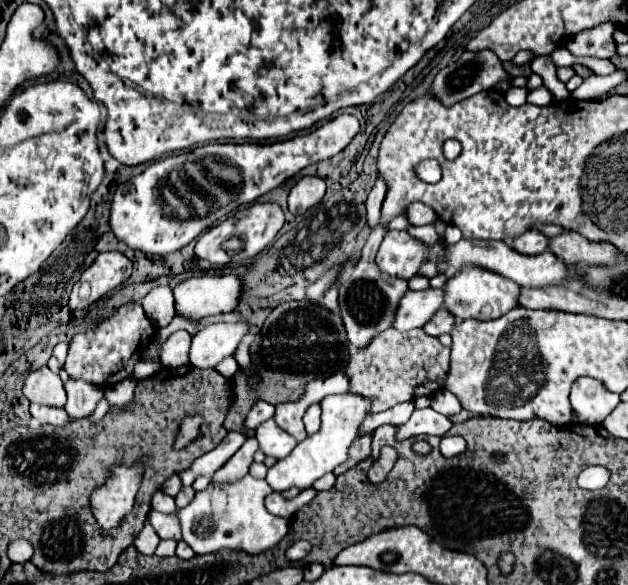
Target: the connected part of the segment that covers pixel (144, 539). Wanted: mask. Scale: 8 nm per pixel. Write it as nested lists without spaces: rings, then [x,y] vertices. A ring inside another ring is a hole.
[[[149,518],[145,520],[145,528],[137,534],[137,538],[133,540],[133,546],[137,548],[137,550],[141,550],[141,554],[153,554],[153,550],[157,548],[157,542],[159,542],[161,538],[157,536],[157,532],[151,528],[151,524],[149,524]]]

